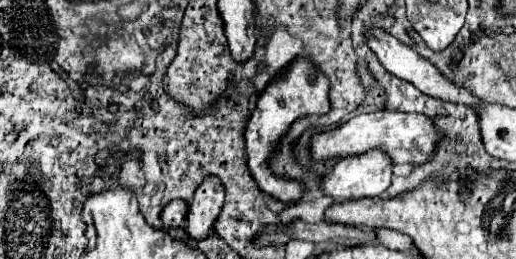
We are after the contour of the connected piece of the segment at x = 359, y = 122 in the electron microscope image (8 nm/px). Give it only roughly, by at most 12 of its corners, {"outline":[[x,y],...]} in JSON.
{"outline":[[357,114],[311,138],[311,160],[383,150],[421,164],[437,142],[423,114]]}

